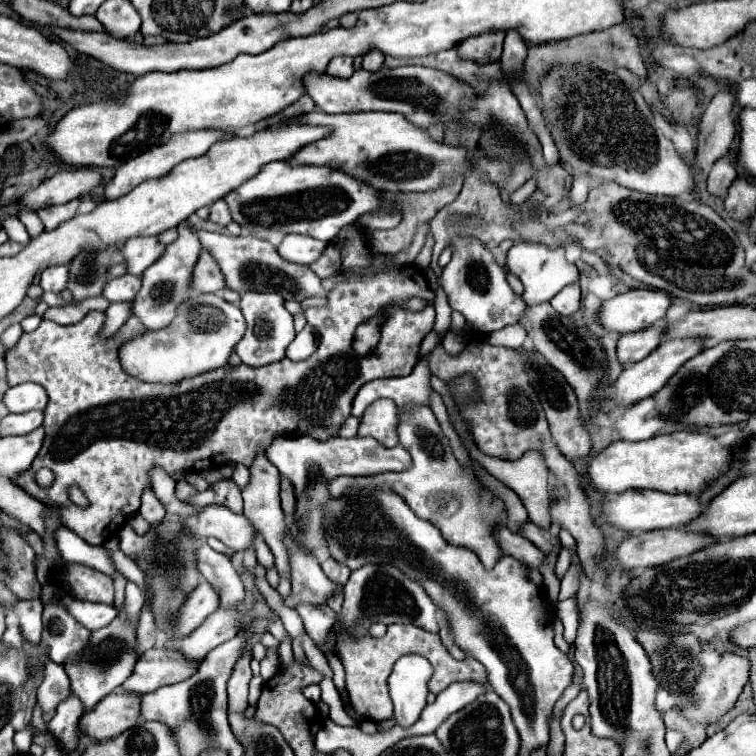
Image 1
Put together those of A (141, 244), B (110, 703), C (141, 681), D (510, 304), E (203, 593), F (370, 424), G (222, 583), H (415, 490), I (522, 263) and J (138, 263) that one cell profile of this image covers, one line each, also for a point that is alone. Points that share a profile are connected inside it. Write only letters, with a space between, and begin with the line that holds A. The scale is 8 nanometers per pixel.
A J
B
C
D
E
F
G
H
I

